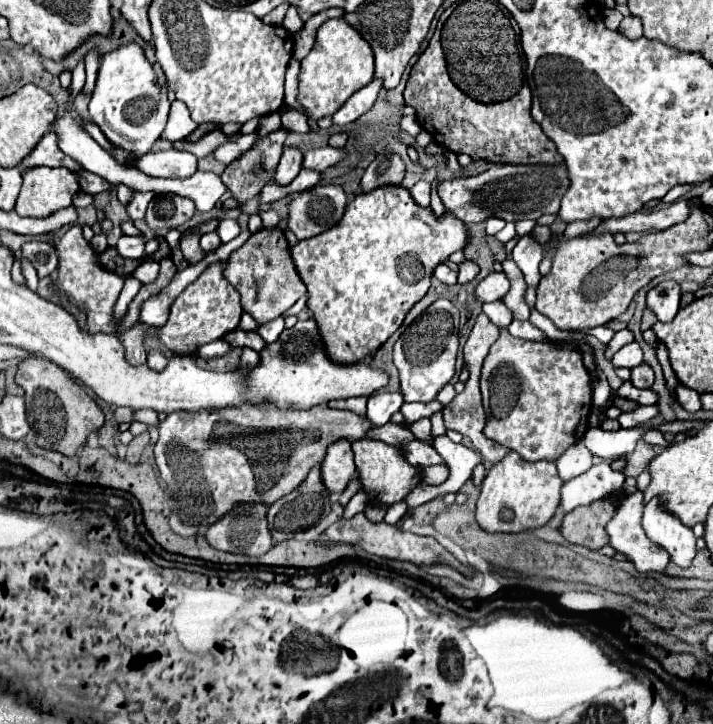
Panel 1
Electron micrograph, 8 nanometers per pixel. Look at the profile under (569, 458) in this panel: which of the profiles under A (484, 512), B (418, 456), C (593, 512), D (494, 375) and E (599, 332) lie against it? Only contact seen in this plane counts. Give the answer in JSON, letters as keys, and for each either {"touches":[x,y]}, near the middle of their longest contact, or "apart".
{"A":{"touches":[558,473]},"B":"apart","C":"apart","D":{"touches":[567,448]},"E":"apart"}

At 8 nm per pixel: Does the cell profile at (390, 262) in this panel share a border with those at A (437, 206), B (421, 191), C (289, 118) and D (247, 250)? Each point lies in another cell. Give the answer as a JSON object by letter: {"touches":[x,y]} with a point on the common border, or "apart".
{"A":{"touches":[435,213]},"B":{"touches":[415,200]},"C":"apart","D":{"touches":[297,272]}}

